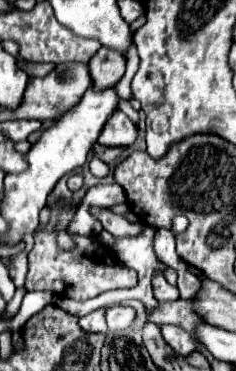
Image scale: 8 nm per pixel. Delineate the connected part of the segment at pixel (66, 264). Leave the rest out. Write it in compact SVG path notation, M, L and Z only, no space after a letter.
M38 230L34 234L34 248L28 254L28 276L26 276L26 290L52 290L68 294L68 286L74 286L74 300L88 300L106 290L116 288L134 288L138 284L138 274L132 268L126 268L112 260L112 254L106 252L98 244L96 238L74 238L76 248L72 252L64 252L56 244L54 234L46 234Z

